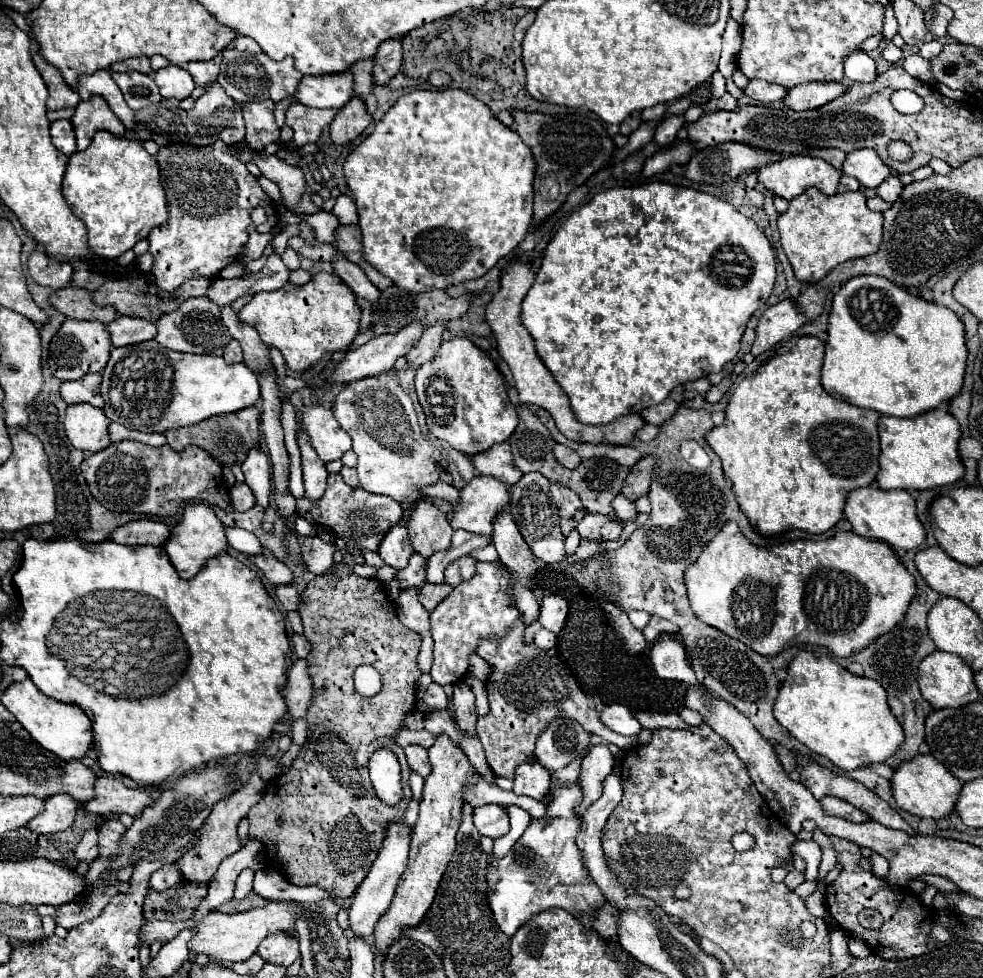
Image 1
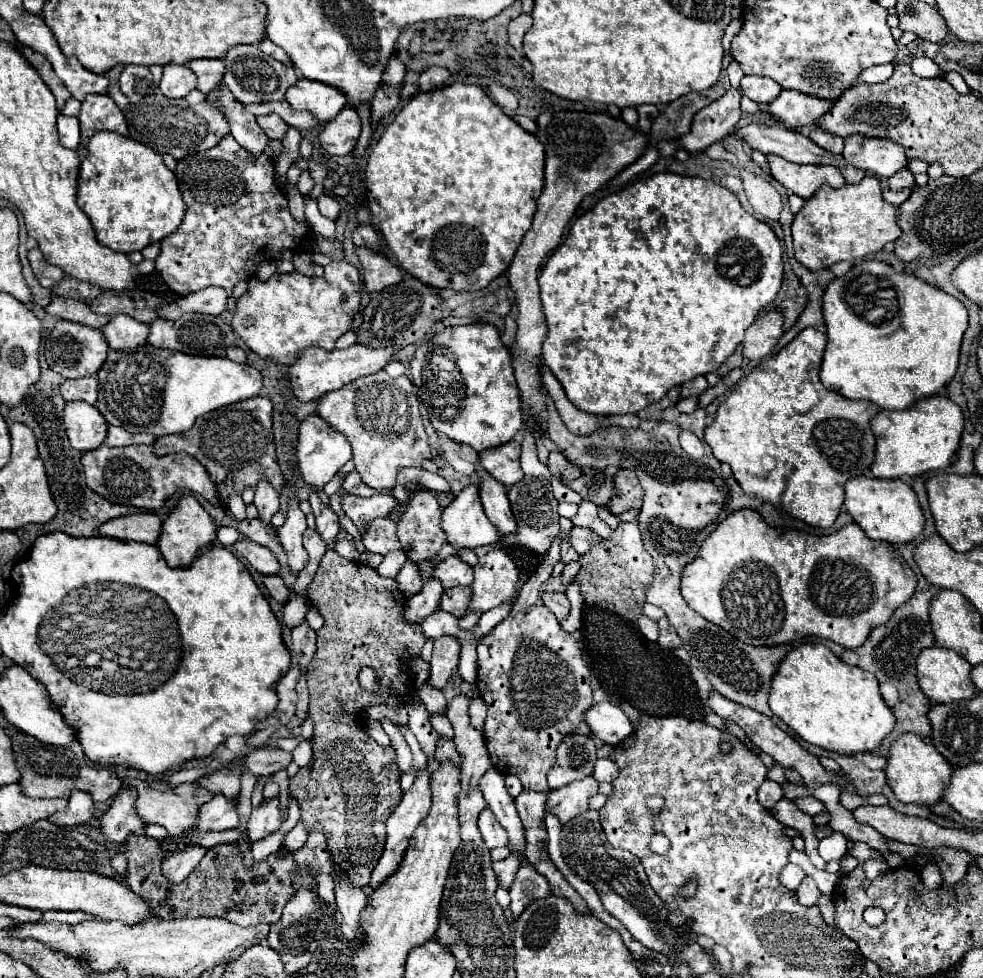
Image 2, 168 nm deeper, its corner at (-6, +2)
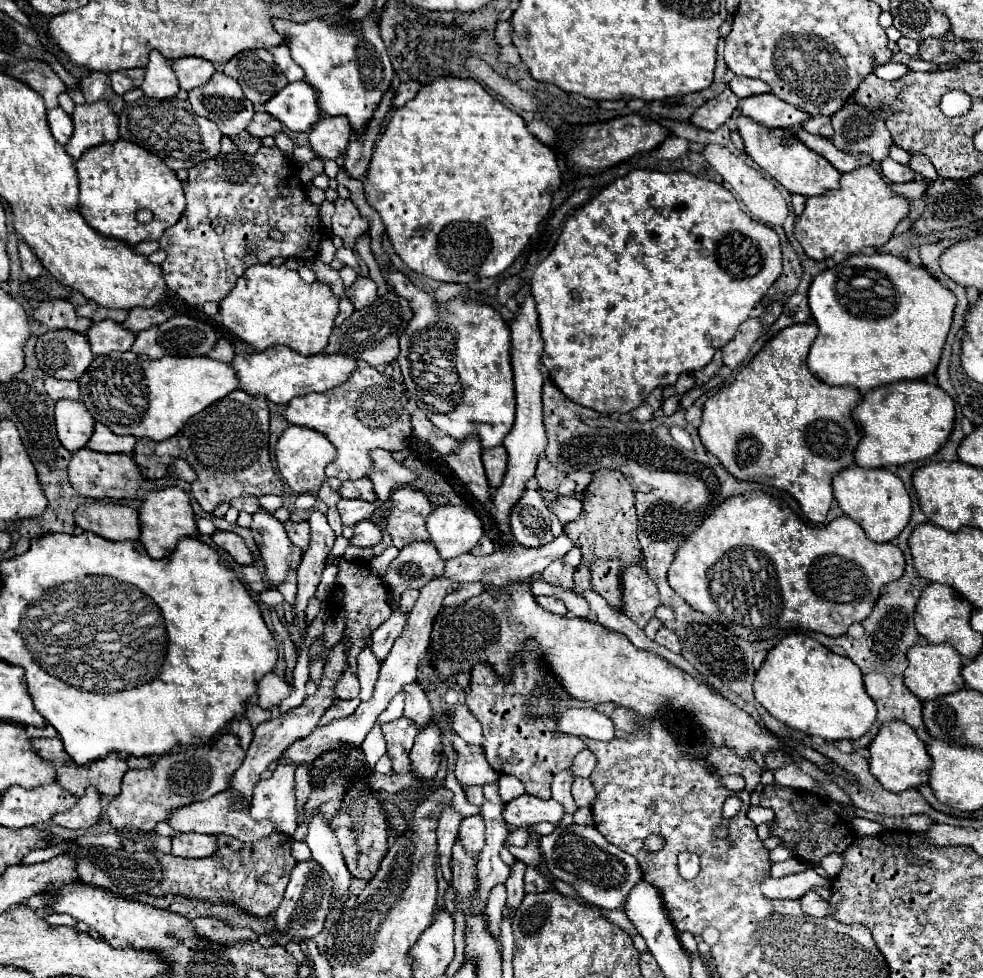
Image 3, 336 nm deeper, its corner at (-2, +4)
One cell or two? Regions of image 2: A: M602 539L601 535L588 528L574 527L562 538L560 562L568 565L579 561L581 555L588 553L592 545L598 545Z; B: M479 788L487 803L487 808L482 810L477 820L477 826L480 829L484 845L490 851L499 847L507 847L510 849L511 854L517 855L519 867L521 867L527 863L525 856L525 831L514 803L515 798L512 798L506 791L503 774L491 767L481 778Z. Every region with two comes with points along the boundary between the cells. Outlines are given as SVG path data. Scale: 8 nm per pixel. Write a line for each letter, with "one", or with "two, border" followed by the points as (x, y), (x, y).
A: two, border (568, 533), (568, 544), (580, 555)
B: two, border (487, 806), (507, 834), (507, 846)

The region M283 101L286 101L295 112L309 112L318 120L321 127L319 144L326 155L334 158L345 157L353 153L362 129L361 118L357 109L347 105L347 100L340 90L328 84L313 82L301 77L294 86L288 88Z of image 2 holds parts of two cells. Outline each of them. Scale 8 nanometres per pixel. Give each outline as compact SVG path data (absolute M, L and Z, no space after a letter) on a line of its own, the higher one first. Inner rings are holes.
M304 77L288 88L283 101L286 101L295 112L312 114L320 127L336 118L340 110L347 105L347 100L340 90Z
M348 105L340 110L336 118L321 126L319 144L331 158L351 155L356 147L362 126L357 109Z

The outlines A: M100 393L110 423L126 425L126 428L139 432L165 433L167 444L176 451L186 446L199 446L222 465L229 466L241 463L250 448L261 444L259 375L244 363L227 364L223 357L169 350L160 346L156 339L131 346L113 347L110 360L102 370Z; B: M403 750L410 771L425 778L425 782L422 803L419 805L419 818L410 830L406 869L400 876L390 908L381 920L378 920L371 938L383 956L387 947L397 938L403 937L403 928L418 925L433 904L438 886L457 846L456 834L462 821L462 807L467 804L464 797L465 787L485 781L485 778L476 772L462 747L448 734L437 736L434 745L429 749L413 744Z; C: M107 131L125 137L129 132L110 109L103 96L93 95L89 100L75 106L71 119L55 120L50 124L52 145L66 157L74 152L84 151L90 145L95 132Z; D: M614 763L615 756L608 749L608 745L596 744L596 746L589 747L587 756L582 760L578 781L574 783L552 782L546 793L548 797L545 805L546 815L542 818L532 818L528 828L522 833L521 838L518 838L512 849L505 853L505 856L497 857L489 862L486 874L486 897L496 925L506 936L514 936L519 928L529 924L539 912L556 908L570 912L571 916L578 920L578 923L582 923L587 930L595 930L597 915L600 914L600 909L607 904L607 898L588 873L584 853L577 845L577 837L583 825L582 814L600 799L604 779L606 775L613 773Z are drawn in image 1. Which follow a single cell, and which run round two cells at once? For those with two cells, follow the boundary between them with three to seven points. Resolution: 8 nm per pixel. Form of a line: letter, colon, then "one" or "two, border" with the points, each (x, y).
A: two, border (257, 406), (250, 405), (234, 411), (218, 413), (191, 425), (169, 429), (164, 432)
B: two, border (428, 749), (427, 755), (430, 771), (425, 778)
C: two, border (71, 119), (70, 122), (77, 150)
D: two, border (578, 781), (584, 792), (584, 797), (576, 809), (581, 814)

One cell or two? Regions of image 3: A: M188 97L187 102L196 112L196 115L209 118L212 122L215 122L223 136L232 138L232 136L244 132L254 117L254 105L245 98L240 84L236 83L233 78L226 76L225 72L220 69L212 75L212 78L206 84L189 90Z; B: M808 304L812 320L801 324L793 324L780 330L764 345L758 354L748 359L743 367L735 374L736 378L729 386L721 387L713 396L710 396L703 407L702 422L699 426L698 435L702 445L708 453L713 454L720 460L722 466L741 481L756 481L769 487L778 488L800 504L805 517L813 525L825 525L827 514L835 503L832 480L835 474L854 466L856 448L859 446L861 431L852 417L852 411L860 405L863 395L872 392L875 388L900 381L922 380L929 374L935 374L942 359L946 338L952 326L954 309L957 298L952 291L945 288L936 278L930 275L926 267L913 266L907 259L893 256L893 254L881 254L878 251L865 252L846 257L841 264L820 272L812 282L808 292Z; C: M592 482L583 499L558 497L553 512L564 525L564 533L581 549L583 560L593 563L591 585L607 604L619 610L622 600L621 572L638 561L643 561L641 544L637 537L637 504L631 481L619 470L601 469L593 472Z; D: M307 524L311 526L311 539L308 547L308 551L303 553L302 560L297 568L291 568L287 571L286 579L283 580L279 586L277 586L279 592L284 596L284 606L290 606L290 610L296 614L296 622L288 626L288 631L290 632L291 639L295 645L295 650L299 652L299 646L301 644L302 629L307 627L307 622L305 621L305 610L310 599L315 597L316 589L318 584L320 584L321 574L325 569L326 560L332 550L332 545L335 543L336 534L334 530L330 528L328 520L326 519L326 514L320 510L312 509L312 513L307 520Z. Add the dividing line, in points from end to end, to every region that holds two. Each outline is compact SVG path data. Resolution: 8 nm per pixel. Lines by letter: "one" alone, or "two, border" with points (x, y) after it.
A: one
B: two, border (812, 319), (817, 334), (806, 356), (807, 368), (829, 385), (852, 385), (863, 394)
C: two, border (582, 500), (582, 508), (579, 515), (564, 525)
D: two, border (297, 568), (296, 589), (293, 610)

